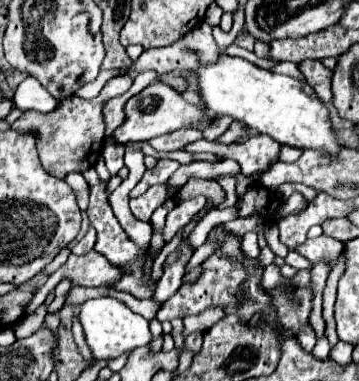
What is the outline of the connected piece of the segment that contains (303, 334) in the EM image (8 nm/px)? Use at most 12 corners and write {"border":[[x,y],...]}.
{"border":[[311,324],[297,332],[297,340],[305,350],[315,346],[315,330]]}

